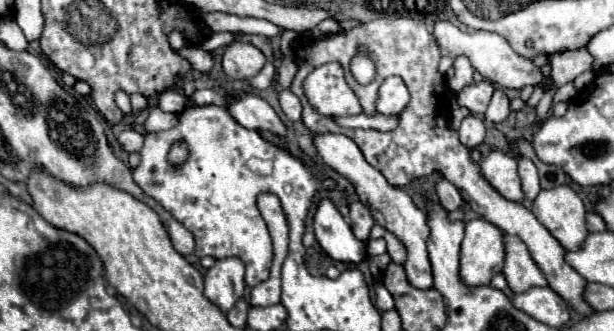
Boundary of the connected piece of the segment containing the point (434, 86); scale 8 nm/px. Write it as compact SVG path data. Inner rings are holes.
M377 18L375 22L359 24L346 32L341 31L329 38L313 40L308 44L300 44L296 51L299 72L291 84L291 92L301 100L303 104L303 124L311 132L333 132L333 134L345 134L349 136L361 152L365 152L365 160L379 170L391 186L407 186L411 180L419 176L429 176L433 172L443 174L449 182L457 186L461 192L463 202L467 202L479 216L483 216L487 222L495 224L505 234L519 236L531 258L539 264L541 272L545 274L549 288L553 288L561 298L565 298L577 312L591 314L591 306L587 306L583 298L583 286L585 280L567 264L565 266L565 250L563 246L549 234L545 226L541 226L531 210L517 202L507 202L491 184L485 182L485 178L479 174L479 166L471 162L469 150L459 142L459 136L455 130L449 128L449 92L445 86L445 78L439 74L437 66L441 60L441 50L431 34L431 28L425 22L413 20L413 18ZM359 44L365 44L377 64L377 76L371 84L363 86L355 82L349 70L349 62L357 50ZM327 62L339 62L345 70L347 84L353 89L363 106L365 114L375 114L375 96L381 86L381 82L389 76L401 76L411 92L409 106L401 112L401 124L393 132L377 132L377 130L361 130L361 128L341 128L333 120L321 116L311 108L307 102L307 96L303 92L303 80L311 70L317 66L323 66Z

